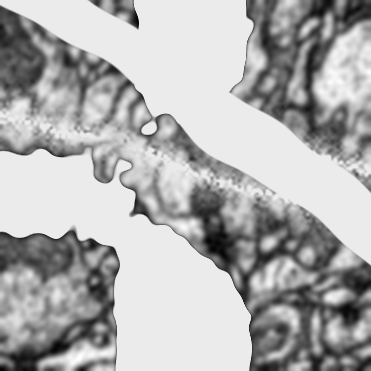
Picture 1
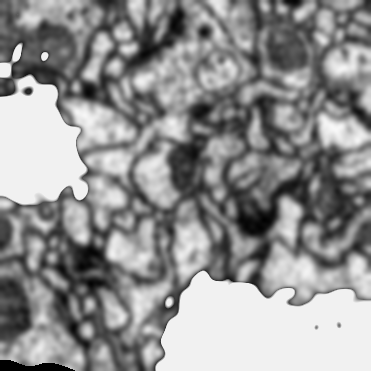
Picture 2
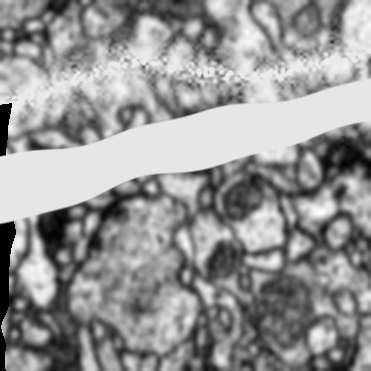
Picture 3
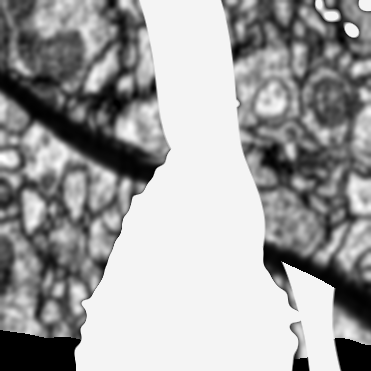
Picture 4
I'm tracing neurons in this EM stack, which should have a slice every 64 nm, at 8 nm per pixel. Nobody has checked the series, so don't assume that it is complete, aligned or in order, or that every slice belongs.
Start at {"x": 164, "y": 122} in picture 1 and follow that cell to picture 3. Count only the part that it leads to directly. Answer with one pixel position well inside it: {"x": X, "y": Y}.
{"x": 299, "y": 245}

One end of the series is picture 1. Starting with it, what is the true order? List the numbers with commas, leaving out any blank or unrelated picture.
1, 2, 4, 3

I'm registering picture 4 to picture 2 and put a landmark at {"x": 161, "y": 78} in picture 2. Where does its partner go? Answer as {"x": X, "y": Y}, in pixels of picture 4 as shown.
{"x": 148, "y": 129}

